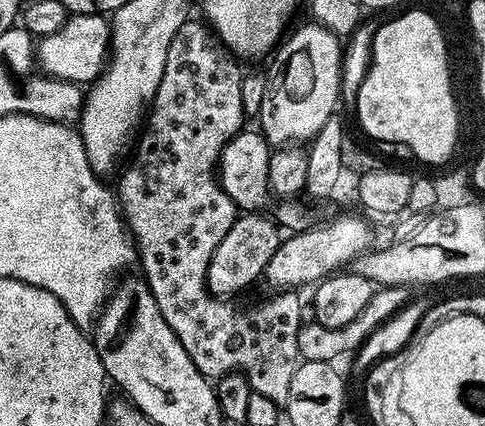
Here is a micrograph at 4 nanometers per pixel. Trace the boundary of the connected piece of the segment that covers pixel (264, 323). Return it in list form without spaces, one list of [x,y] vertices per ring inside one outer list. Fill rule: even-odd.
[[[188,19],[178,29],[169,43],[164,74],[146,114],[145,128],[138,134],[135,158],[127,170],[124,168],[118,174],[117,204],[127,232],[135,242],[137,265],[143,268],[141,276],[149,291],[153,291],[153,299],[157,299],[157,307],[161,307],[165,323],[173,327],[173,335],[181,339],[181,347],[185,347],[189,359],[193,359],[193,367],[208,379],[218,379],[227,373],[242,373],[251,385],[251,392],[265,395],[265,399],[283,407],[289,399],[289,383],[293,383],[293,375],[301,364],[297,335],[305,316],[299,302],[300,294],[275,291],[267,295],[271,297],[265,298],[260,305],[243,306],[234,305],[234,300],[217,297],[207,289],[209,259],[213,259],[217,243],[225,239],[225,231],[233,227],[237,216],[233,199],[225,195],[217,176],[221,151],[245,125],[243,73],[236,64],[238,62],[216,43],[204,22]]]

